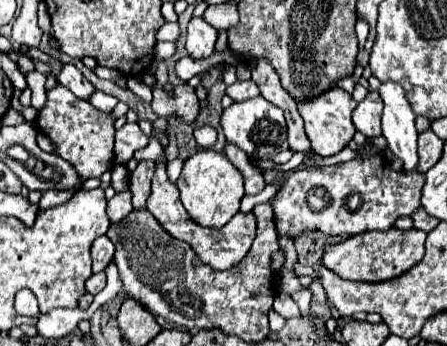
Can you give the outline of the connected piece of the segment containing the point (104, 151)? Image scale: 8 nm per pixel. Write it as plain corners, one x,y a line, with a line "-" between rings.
55,85
47,93
47,103
35,119
35,127
47,135
53,143
54,153
69,161
82,181
89,177
101,177
103,171
111,171
115,165
113,157
113,137
115,137
115,117
113,113
103,113
91,103
81,101
65,87

